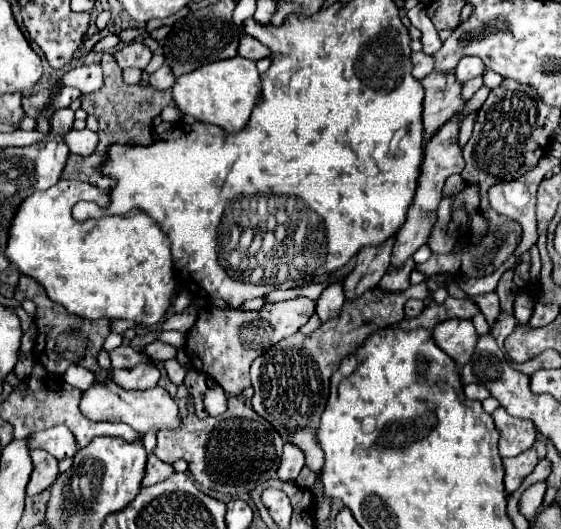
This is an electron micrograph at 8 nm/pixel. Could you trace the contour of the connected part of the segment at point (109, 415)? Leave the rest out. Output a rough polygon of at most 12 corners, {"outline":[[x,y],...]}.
{"outline":[[112,379],[82,391],[90,421],[126,423],[140,435],[180,425],[162,387],[122,389]]}

